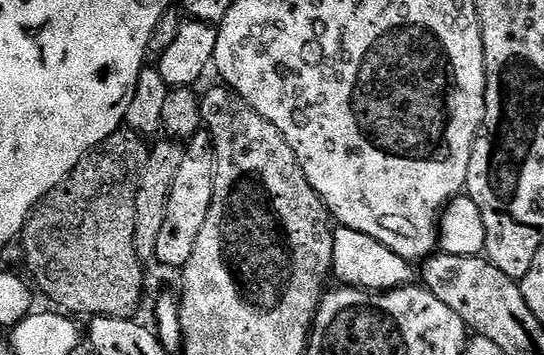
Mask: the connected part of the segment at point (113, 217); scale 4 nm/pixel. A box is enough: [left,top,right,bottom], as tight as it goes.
[20,128,148,318]

